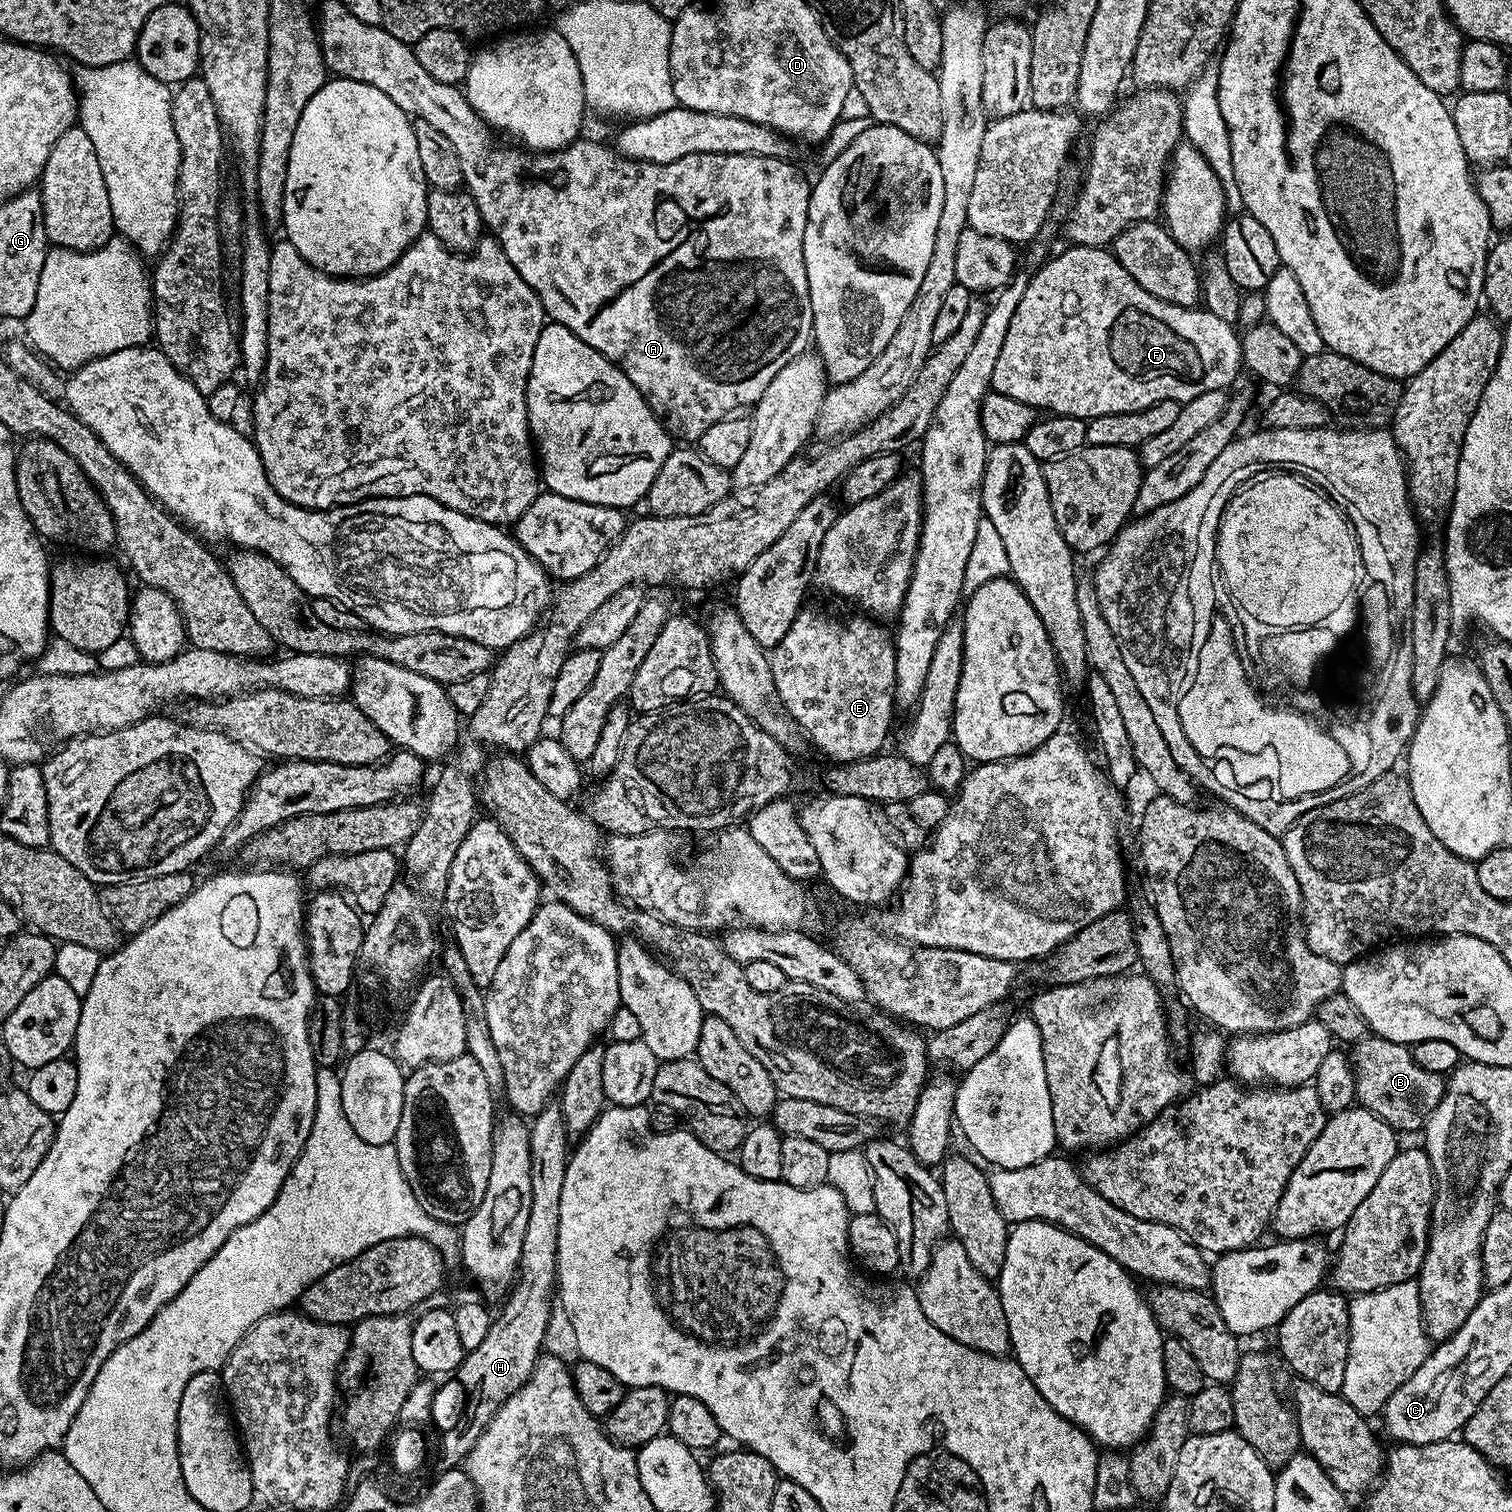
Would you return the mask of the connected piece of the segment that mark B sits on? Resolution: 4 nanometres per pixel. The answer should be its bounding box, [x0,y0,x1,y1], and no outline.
[1347,1034,1445,1133]

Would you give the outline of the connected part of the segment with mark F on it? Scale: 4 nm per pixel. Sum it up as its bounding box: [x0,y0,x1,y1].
[991,246,1242,420]

